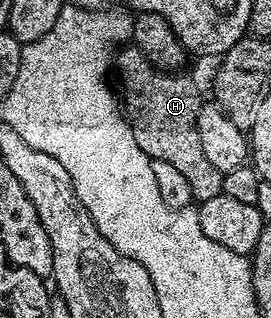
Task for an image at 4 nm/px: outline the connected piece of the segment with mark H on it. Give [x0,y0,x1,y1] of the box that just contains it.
[115,46,224,202]

